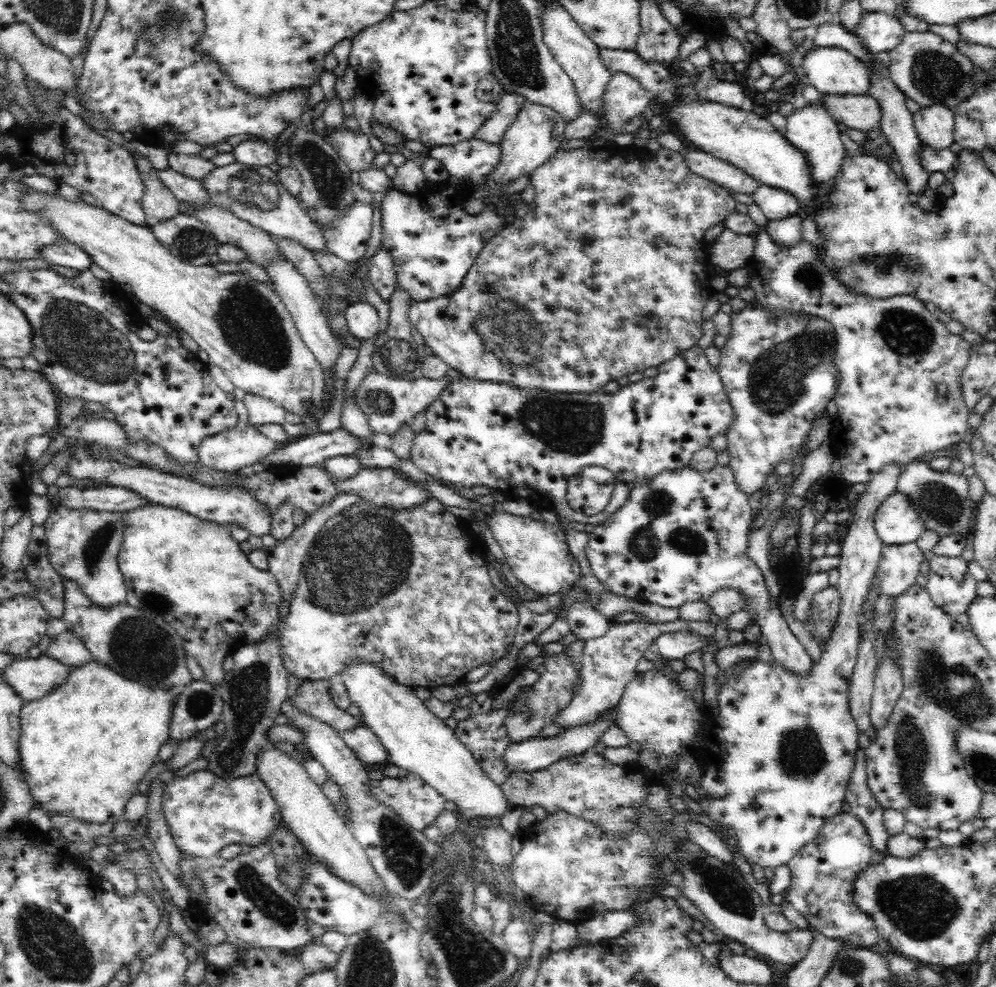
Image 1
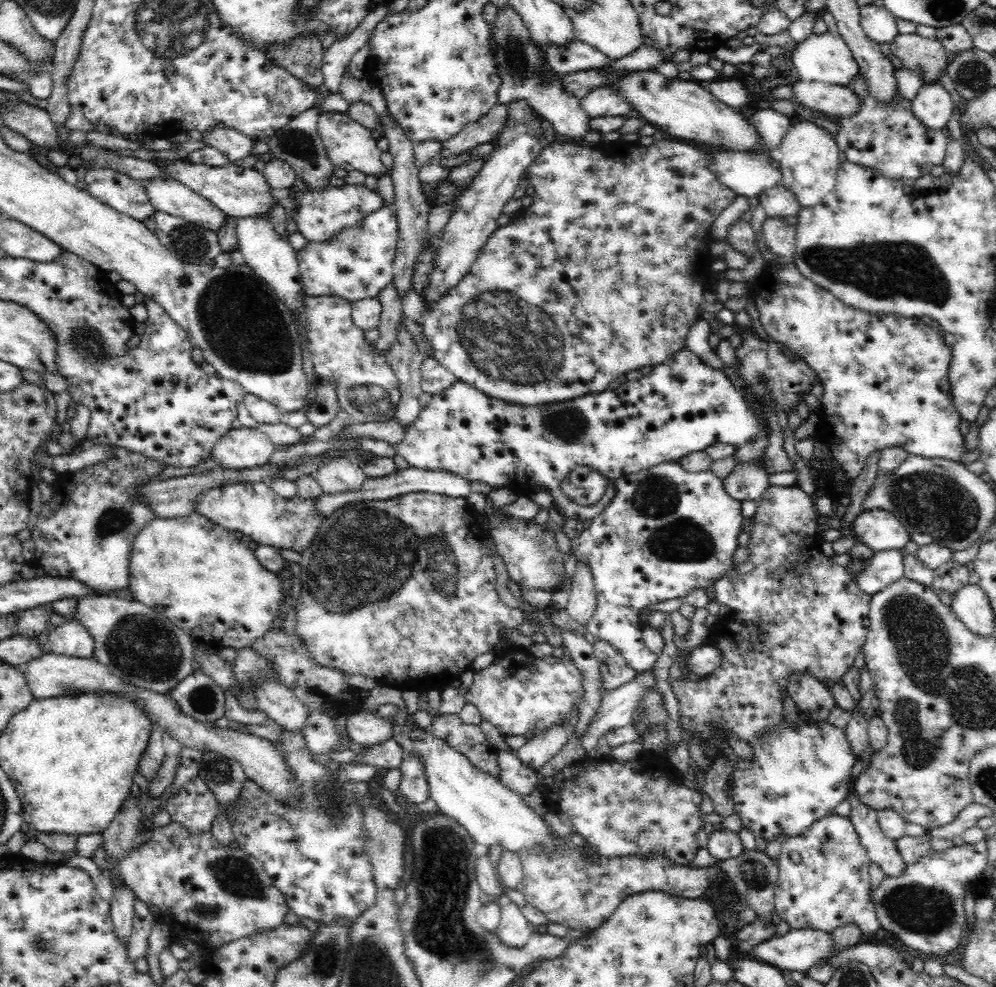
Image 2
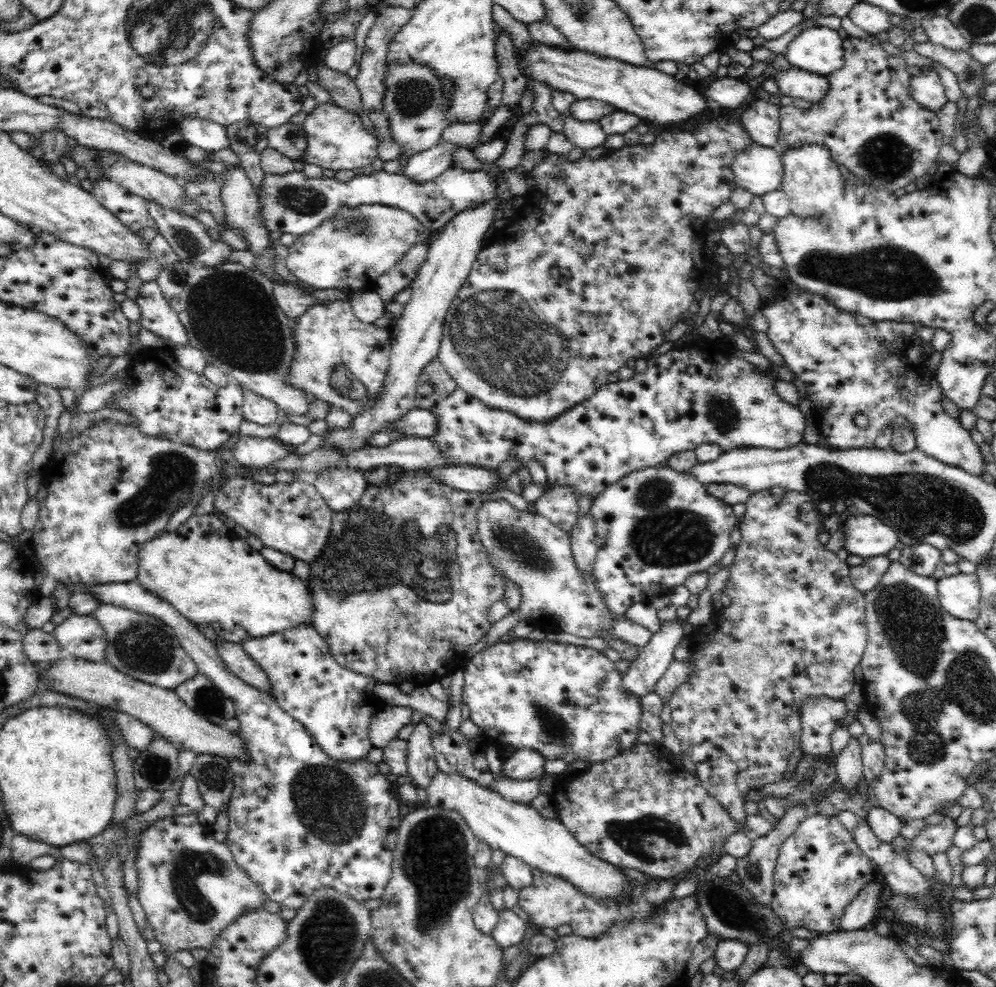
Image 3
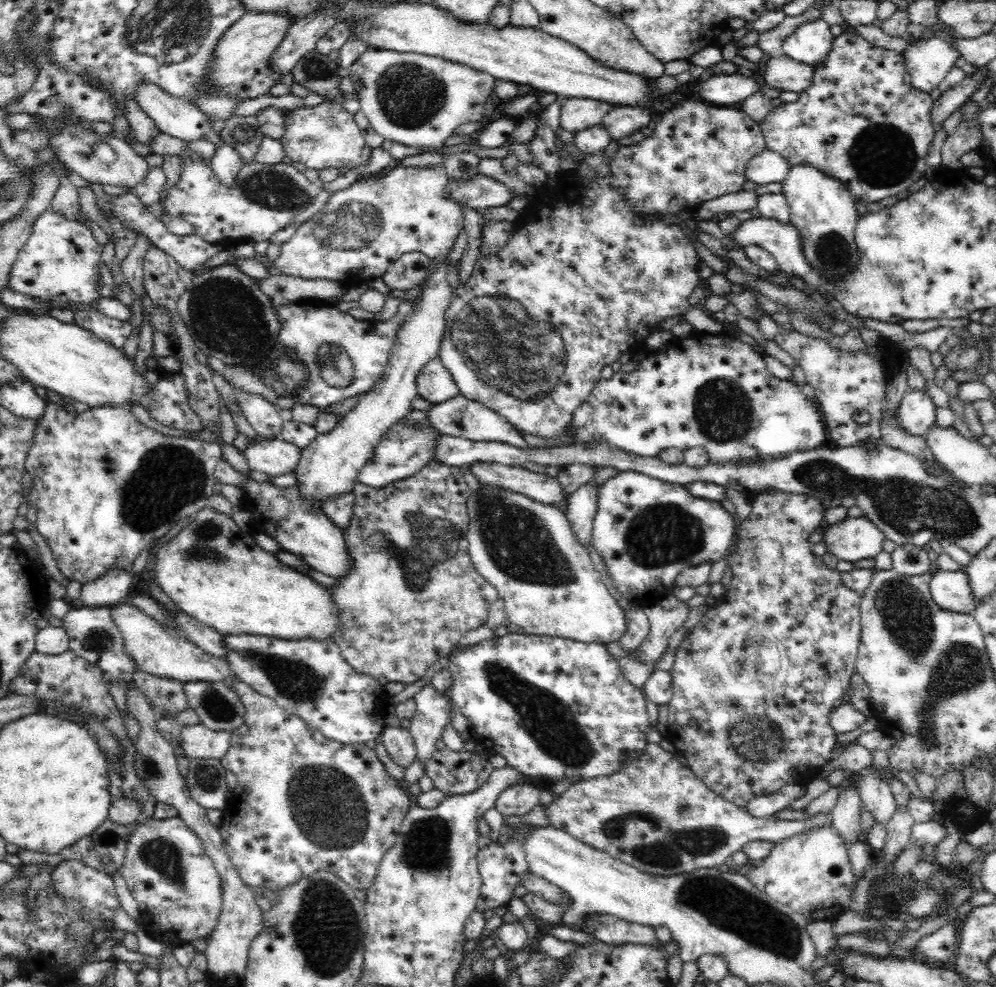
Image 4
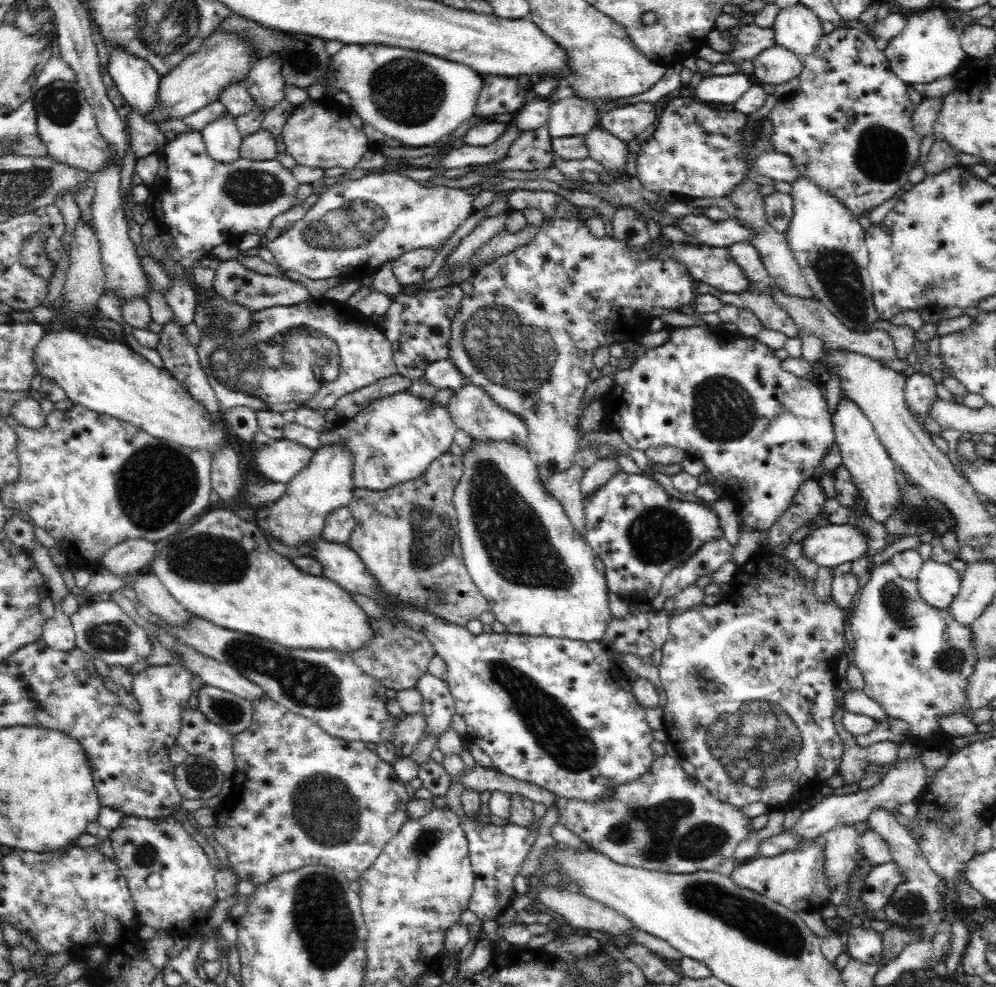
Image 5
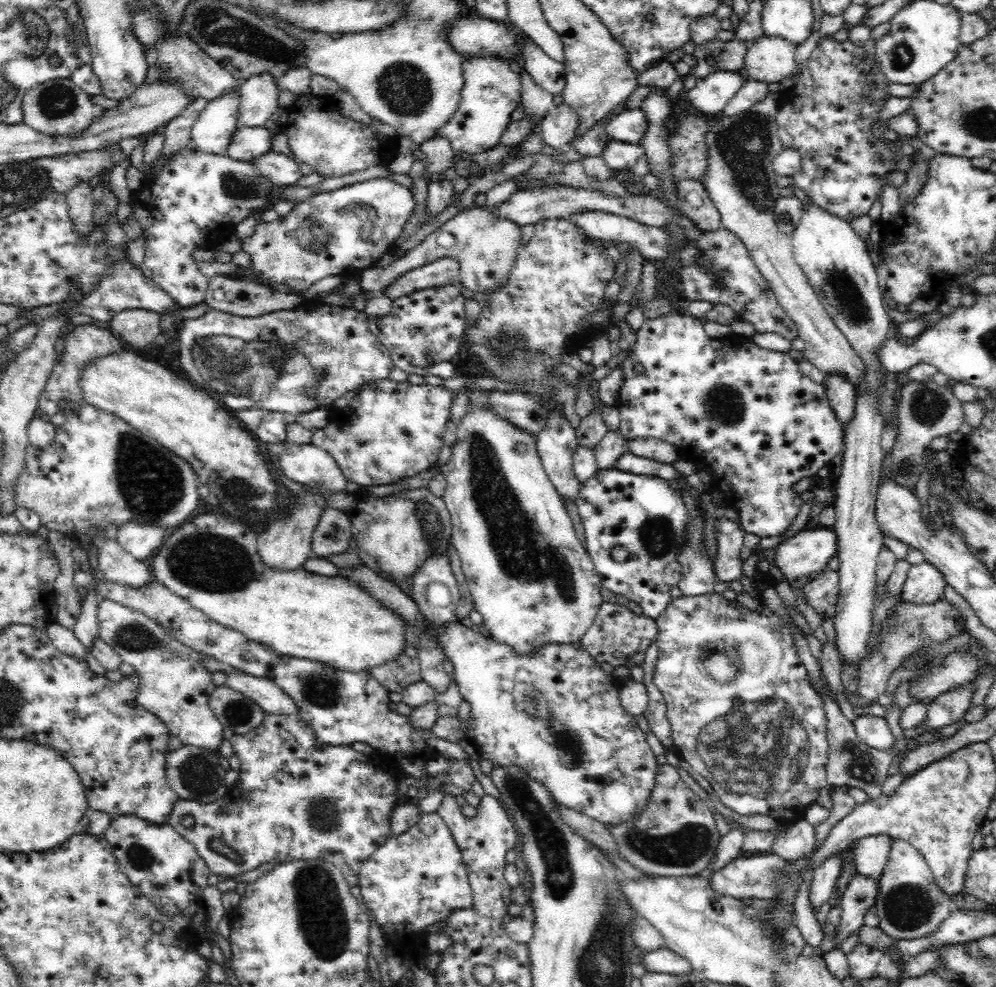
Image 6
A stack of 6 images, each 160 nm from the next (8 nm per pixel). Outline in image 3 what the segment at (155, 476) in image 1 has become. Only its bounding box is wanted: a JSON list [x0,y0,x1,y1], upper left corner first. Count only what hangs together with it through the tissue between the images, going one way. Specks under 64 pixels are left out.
[214,477,332,565]

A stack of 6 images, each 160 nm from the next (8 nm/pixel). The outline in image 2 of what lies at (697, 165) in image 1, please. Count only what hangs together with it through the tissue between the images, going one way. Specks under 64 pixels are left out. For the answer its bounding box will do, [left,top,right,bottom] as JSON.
[709,150,782,198]

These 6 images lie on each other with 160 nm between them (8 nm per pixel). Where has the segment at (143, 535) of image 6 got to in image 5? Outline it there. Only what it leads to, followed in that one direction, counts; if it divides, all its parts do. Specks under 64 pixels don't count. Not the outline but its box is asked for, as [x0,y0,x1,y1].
[100,537,157,577]

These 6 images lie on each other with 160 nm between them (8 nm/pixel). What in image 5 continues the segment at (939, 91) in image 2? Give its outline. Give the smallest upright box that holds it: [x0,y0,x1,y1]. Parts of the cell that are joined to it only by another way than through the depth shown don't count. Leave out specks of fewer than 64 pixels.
[883,6,967,86]

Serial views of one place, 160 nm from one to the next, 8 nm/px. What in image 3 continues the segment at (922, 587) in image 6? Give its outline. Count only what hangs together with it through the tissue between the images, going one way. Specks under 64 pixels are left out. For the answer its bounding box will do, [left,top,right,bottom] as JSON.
[937,571,980,621]

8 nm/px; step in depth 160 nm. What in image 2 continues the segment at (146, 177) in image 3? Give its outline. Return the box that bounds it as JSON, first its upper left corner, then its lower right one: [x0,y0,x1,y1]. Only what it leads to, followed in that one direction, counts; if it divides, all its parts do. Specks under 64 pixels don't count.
[139,176,225,231]

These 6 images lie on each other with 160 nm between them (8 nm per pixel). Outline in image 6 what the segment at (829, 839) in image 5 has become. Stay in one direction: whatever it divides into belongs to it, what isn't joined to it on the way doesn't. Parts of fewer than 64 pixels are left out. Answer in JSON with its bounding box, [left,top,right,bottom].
[807,854,842,915]

